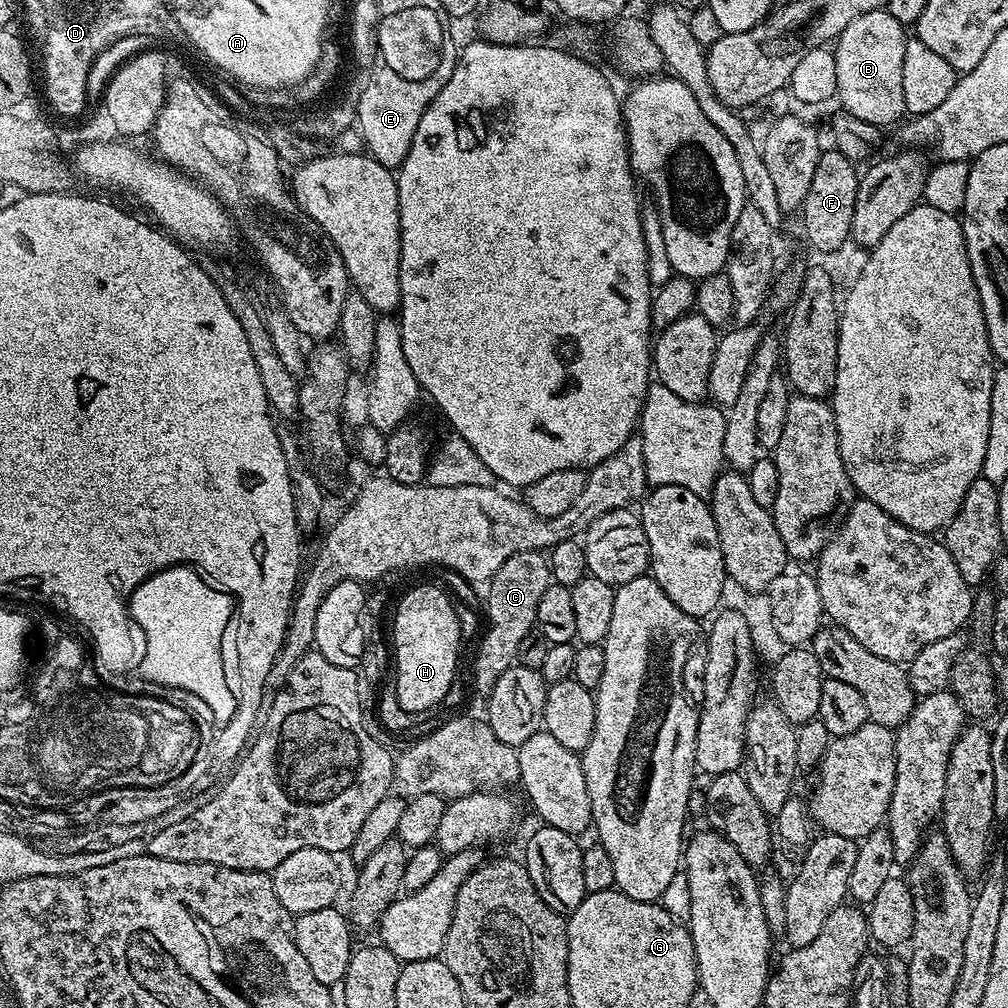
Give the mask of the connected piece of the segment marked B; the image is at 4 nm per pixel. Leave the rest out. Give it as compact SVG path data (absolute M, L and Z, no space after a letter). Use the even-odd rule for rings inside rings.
M884 8L862 14L834 41L837 62L836 96L842 108L864 122L895 125L905 115L902 98L902 54L906 28ZM897 119L897 120L896 120ZM896 120L896 121L895 121Z

